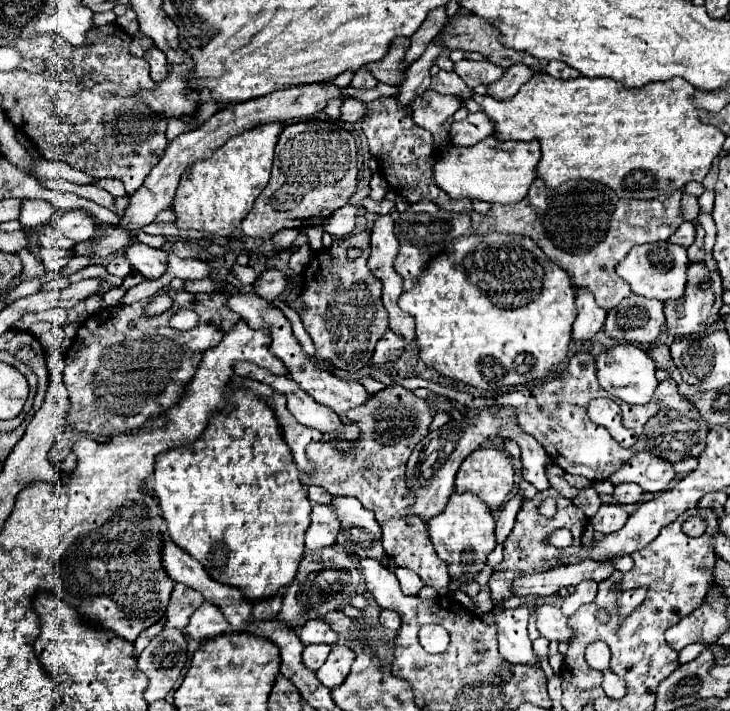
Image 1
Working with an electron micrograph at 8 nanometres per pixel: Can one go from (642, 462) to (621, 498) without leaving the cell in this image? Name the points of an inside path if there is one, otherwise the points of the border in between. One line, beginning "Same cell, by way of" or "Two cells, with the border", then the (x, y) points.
Two cells, with the border (615, 485), (618, 485), (619, 483), (634, 483), (635, 485), (640, 486), (640, 488), (642, 488), (642, 490), (645, 493)

